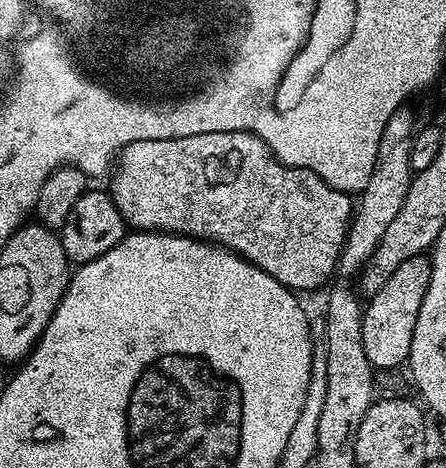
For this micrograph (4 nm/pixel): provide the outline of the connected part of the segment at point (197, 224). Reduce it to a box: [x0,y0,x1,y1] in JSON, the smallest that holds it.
[107,131,355,291]

